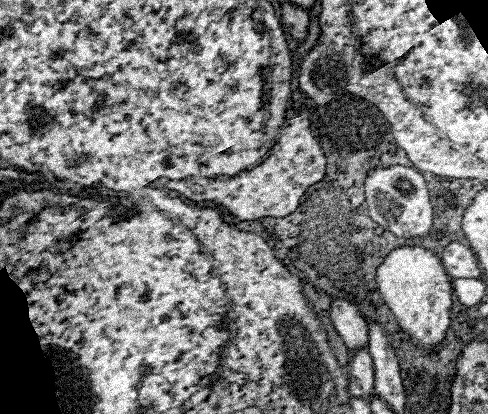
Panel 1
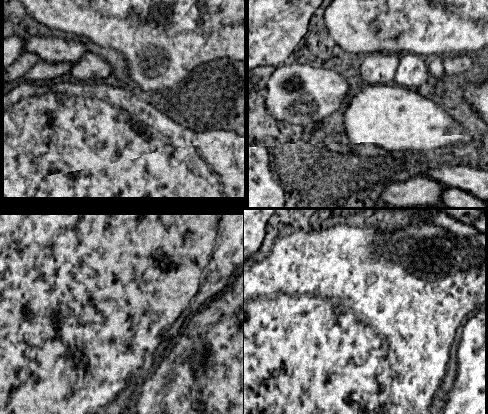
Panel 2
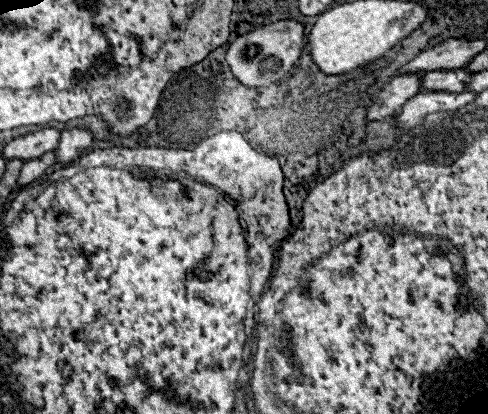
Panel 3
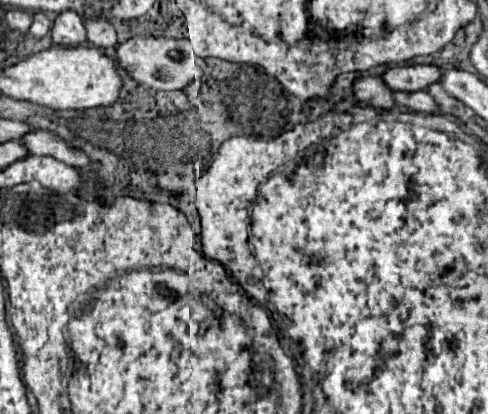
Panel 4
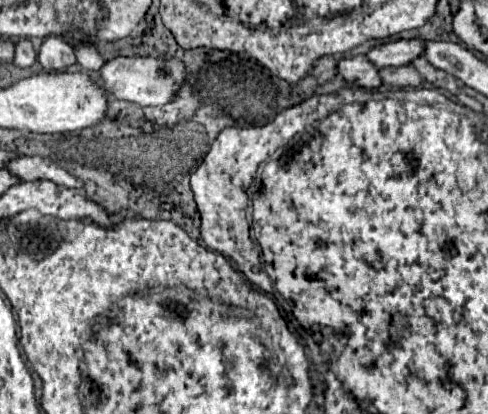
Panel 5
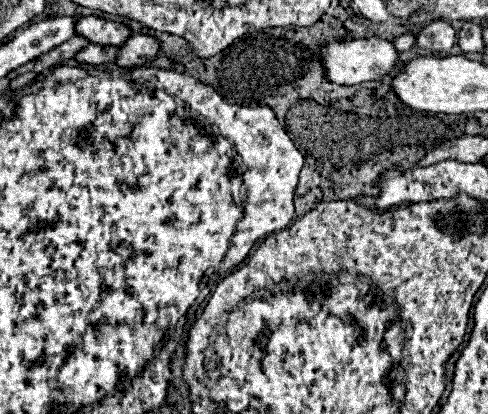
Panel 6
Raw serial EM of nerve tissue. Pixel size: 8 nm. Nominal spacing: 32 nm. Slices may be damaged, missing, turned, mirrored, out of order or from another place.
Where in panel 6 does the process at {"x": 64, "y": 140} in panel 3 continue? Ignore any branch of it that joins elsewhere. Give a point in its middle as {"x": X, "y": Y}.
{"x": 140, "y": 49}

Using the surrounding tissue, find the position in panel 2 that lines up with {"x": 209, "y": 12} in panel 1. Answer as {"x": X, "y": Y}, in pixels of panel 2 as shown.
{"x": 41, "y": 142}

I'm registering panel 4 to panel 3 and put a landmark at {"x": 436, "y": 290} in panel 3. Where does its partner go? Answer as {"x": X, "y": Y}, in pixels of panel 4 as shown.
{"x": 96, "y": 347}

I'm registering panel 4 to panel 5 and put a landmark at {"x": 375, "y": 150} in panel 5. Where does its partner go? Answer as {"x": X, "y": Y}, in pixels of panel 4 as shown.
{"x": 379, "y": 171}

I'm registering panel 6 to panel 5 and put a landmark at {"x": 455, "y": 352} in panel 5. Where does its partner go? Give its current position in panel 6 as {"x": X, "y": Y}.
{"x": 35, "y": 330}

